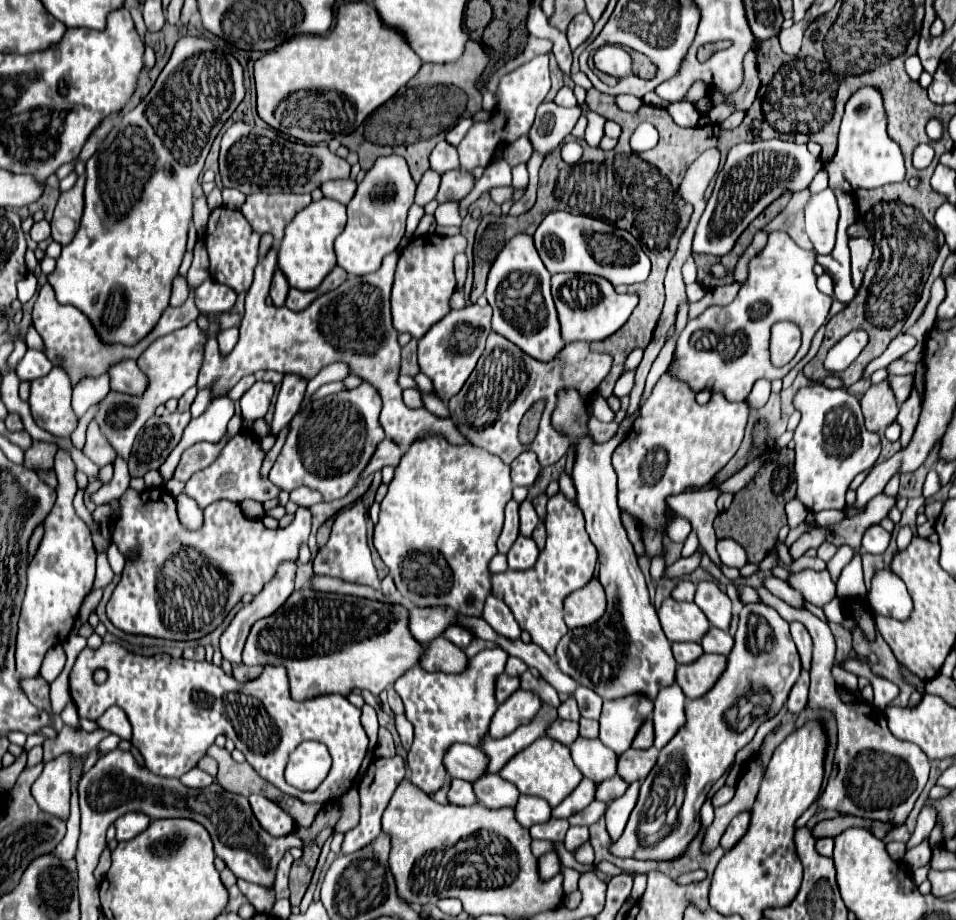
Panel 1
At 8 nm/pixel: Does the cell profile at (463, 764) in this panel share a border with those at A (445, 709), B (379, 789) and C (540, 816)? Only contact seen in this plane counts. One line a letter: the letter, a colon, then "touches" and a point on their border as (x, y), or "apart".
A: touches (447, 748)
B: apart
C: apart

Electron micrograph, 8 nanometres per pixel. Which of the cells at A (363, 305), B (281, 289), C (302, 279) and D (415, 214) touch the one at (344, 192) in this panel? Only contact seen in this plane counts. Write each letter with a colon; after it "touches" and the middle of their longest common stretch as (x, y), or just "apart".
A: apart
B: apart
C: touches (335, 200)
D: apart

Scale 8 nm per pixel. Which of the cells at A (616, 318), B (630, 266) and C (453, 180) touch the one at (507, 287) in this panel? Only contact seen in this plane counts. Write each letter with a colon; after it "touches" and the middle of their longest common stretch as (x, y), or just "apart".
A: touches (556, 310)
B: touches (539, 256)
C: apart

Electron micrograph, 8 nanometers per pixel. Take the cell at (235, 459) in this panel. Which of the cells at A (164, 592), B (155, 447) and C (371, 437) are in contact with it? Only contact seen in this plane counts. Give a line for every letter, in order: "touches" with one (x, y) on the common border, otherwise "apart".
A: touches (222, 499)
B: apart
C: touches (273, 483)

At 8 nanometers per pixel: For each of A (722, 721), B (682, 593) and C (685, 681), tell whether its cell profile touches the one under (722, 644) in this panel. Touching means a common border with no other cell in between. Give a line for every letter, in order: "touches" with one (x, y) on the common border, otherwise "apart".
A: touches (731, 647)
B: apart
C: touches (715, 653)

